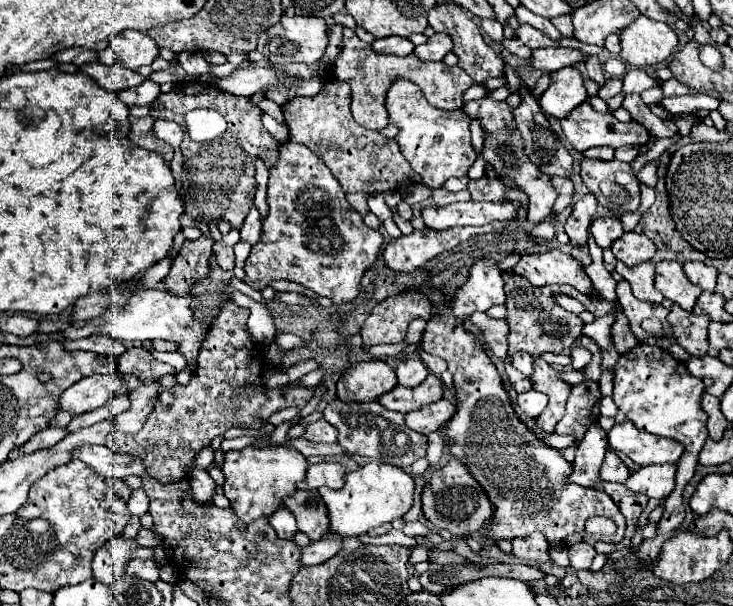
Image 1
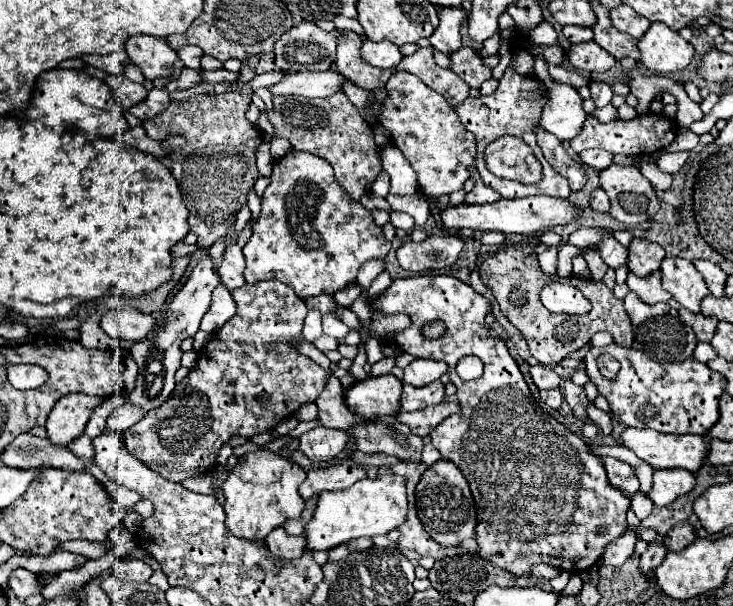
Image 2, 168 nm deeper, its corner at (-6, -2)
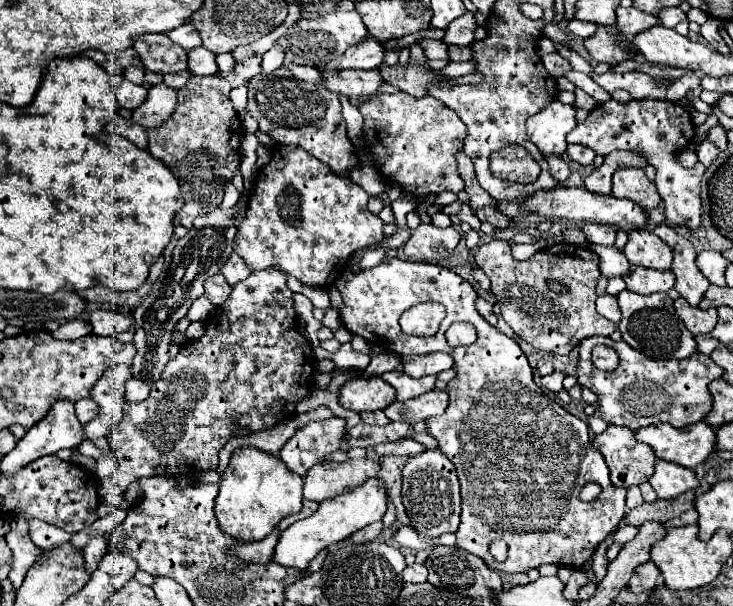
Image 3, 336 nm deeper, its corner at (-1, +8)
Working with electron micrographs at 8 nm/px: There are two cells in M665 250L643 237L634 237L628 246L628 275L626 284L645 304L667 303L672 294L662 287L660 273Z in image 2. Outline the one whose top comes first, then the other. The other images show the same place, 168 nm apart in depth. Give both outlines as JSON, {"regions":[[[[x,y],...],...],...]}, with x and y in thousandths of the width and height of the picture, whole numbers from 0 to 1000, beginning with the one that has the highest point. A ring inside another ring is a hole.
{"regions":[[[[865,391],[857,406],[857,446],[873,457],[884,457],[902,444],[907,413],[877,391]]],[[[858,447],[854,469],[861,480],[869,485],[869,490],[880,502],[891,503],[898,500],[910,500],[917,485],[903,474],[903,454],[900,447],[891,449],[884,457],[873,457]]]]}

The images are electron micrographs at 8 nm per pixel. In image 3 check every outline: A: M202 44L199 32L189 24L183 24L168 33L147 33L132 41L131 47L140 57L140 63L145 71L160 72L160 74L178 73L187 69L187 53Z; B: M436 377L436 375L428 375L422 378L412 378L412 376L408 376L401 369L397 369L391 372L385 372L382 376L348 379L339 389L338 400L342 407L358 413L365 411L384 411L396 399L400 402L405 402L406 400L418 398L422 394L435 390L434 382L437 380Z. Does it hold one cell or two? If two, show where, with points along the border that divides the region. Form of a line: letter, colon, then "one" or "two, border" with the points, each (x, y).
A: two, border (167, 33), (166, 35), (186, 53)
B: two, border (381, 376), (395, 389), (397, 398)

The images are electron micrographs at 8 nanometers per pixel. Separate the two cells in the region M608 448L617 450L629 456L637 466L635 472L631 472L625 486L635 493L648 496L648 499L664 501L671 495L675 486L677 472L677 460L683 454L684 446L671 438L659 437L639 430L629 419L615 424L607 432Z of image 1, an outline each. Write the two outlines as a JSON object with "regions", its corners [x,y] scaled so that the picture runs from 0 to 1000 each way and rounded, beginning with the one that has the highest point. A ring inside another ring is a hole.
{"regions":[[[[858,691],[839,700],[828,723],[829,739],[854,749],[869,771],[924,764],[933,744],[926,729],[872,710]]],[[[921,764],[873,769],[851,797],[866,814],[905,828],[920,809],[922,779]]]]}

